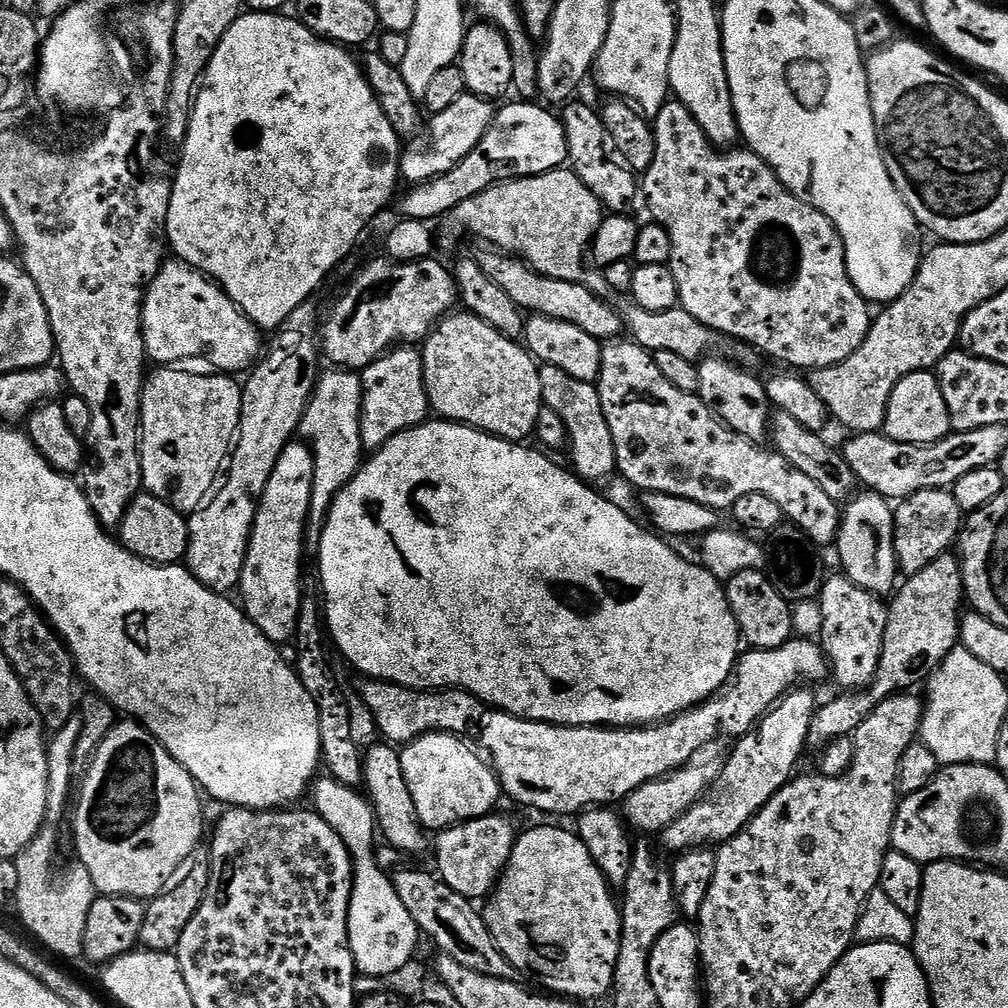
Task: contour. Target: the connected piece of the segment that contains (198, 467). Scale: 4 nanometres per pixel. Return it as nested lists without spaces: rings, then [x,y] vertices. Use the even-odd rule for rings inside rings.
[[[160,366],[155,369],[157,372],[147,377],[144,382],[144,395],[140,397],[140,465],[144,482],[143,491],[152,496],[162,498],[170,506],[174,506],[178,511],[191,514],[201,507],[209,499],[210,493],[217,487],[218,479],[216,475],[221,475],[226,461],[230,456],[230,449],[233,447],[237,431],[240,427],[240,411],[242,410],[242,391],[239,383],[235,384],[233,377],[228,374],[211,374],[212,376],[195,376],[192,372],[179,372],[181,369],[176,366]]]

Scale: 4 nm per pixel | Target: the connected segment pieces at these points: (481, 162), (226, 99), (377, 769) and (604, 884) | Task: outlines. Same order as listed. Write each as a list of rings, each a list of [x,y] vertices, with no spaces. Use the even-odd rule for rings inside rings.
[[[515,102],[497,111],[490,130],[450,170],[447,176],[439,176],[437,180],[430,180],[427,184],[409,187],[404,196],[403,215],[409,220],[433,222],[439,216],[447,217],[459,204],[466,202],[466,198],[474,198],[474,194],[482,194],[492,184],[502,180],[521,180],[523,176],[537,176],[553,172],[555,168],[565,167],[568,159],[566,134],[564,125],[547,112],[547,107],[539,108],[536,102]]]
[[[248,10],[236,19],[226,34],[222,34],[222,42],[218,42],[218,50],[214,50],[208,69],[204,72],[200,91],[194,96],[196,105],[188,120],[180,169],[174,172],[170,210],[166,218],[168,248],[176,251],[173,252],[175,259],[184,261],[219,284],[240,311],[245,312],[257,328],[268,334],[285,327],[290,314],[313,299],[312,295],[319,290],[320,283],[351,254],[364,227],[391,202],[396,192],[396,180],[401,179],[401,153],[396,152],[396,131],[394,126],[390,126],[390,118],[386,118],[382,106],[378,106],[378,98],[374,90],[370,90],[363,67],[348,53],[351,51],[347,47],[317,36],[299,20],[284,15],[288,14]]]
[[[380,742],[372,749],[363,753],[363,787],[366,789],[366,795],[372,802],[372,809],[376,815],[376,827],[383,843],[392,848],[396,848],[403,854],[409,852],[420,852],[424,847],[429,847],[430,840],[426,835],[426,829],[418,818],[418,809],[414,807],[414,797],[410,794],[410,786],[406,786],[406,774],[402,774],[402,762],[400,761],[400,752],[397,751],[391,743]]]
[[[532,828],[529,832],[521,831],[516,837],[516,845],[508,859],[508,865],[504,867],[504,873],[500,875],[500,883],[487,897],[482,908],[482,915],[494,942],[506,954],[506,958],[522,974],[533,976],[538,983],[549,993],[560,998],[571,998],[573,1001],[596,1000],[599,996],[607,997],[612,991],[612,979],[614,978],[614,966],[618,962],[618,946],[620,945],[620,905],[608,879],[598,870],[594,858],[590,858],[590,850],[586,850],[584,843],[580,841],[575,831],[564,828]]]

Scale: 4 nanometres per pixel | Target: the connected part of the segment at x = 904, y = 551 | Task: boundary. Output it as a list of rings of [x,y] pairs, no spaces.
[[[935,488],[922,490],[908,496],[895,505],[892,517],[892,537],[896,567],[905,577],[918,574],[934,562],[934,558],[945,555],[948,548],[957,543],[962,527],[962,513],[958,502],[954,502],[951,491]]]

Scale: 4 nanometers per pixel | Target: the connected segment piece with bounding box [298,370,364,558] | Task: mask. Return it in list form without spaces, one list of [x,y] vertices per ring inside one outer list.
[[[348,370],[330,371],[319,377],[298,429],[299,435],[315,454],[314,490],[305,528],[305,555],[310,558],[319,555],[321,534],[333,498],[352,480],[364,458],[360,434],[362,390],[359,375]]]

